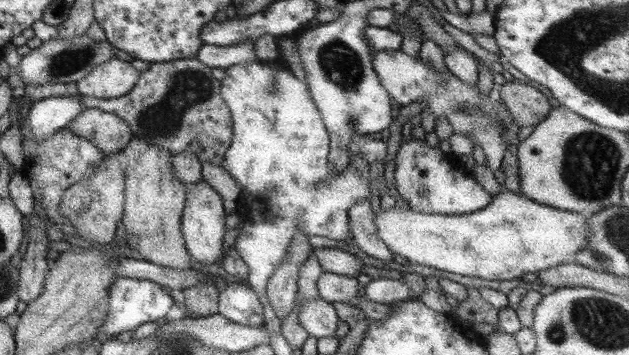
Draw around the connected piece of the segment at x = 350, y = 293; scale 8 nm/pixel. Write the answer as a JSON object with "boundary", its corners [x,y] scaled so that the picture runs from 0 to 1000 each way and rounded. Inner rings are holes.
{"boundary":[[[514,766],[504,792],[509,839],[528,854],[547,854],[555,865],[564,859],[569,811],[576,806],[572,783],[521,766]]]}

